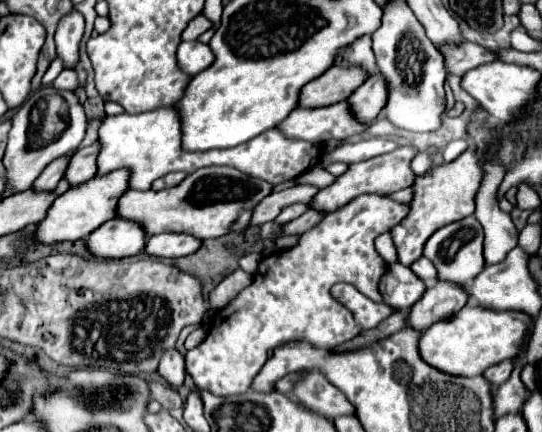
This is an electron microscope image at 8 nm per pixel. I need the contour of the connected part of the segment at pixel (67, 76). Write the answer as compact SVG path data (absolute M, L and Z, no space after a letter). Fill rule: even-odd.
M62 70L60 76L54 80L54 88L58 90L76 90L80 84L78 84L78 78L76 78L76 72L74 70Z

